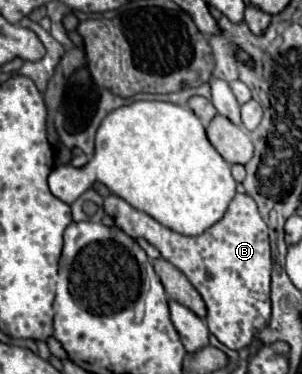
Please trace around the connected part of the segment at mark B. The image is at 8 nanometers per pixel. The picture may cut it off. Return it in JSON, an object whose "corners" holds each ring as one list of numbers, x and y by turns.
{"corners":[[110,194,104,198,104,210,108,216,116,220,116,228,124,230,128,236,144,236,152,246,156,246,164,260,172,262,184,276,192,282,206,304,206,326,210,334,218,338,230,350,242,350,252,344,254,336,270,324,270,272,272,272,272,258,270,258,270,242,268,242,268,228,256,208,256,202,248,194,236,194,230,202,228,212,220,222,208,228,200,236,182,236,162,224,158,224,148,214,132,208,126,200]]}

